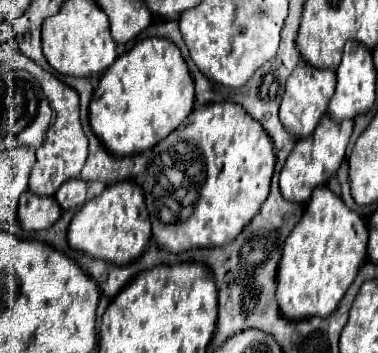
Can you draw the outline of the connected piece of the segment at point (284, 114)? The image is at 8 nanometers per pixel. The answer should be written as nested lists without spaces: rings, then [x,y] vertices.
[[[301,61],[295,67],[291,77],[287,79],[283,101],[281,101],[281,107],[279,107],[279,119],[281,119],[283,127],[287,131],[291,131],[293,139],[299,141],[299,139],[309,137],[313,133],[319,119],[327,113],[327,105],[329,105],[329,99],[333,97],[333,91],[335,91],[335,71],[315,69],[305,61]]]

